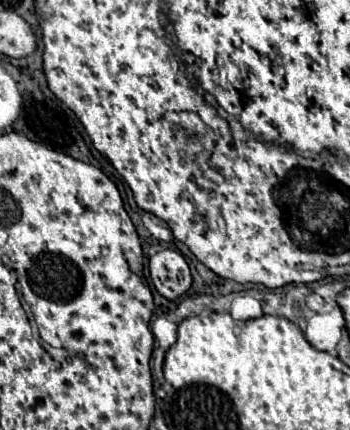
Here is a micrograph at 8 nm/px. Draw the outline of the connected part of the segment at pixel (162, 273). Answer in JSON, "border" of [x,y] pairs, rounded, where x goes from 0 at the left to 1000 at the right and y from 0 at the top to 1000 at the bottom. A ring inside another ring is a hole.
{"border":[[[454,581],[426,595],[426,637],[443,674],[500,698],[546,670],[546,633],[529,600],[500,581]]]}

